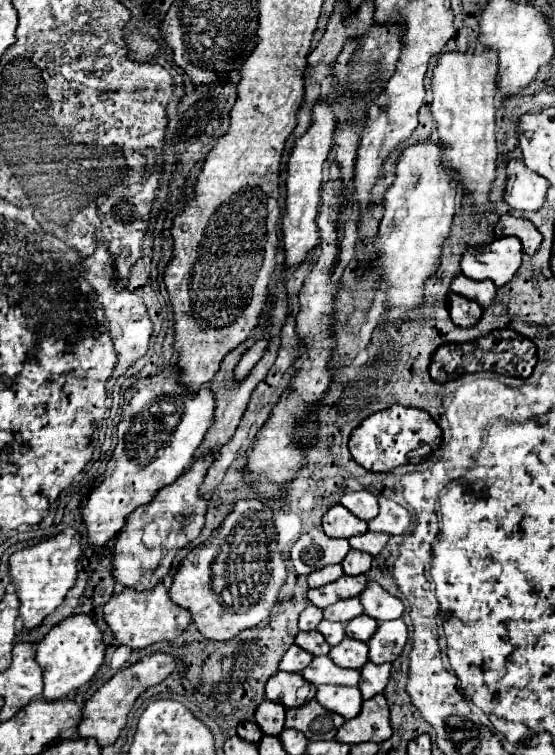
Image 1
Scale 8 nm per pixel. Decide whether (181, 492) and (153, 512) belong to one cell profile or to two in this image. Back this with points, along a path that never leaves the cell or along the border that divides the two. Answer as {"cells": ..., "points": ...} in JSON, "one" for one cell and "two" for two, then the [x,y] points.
{"cells":"one","points":[[156,509]]}

